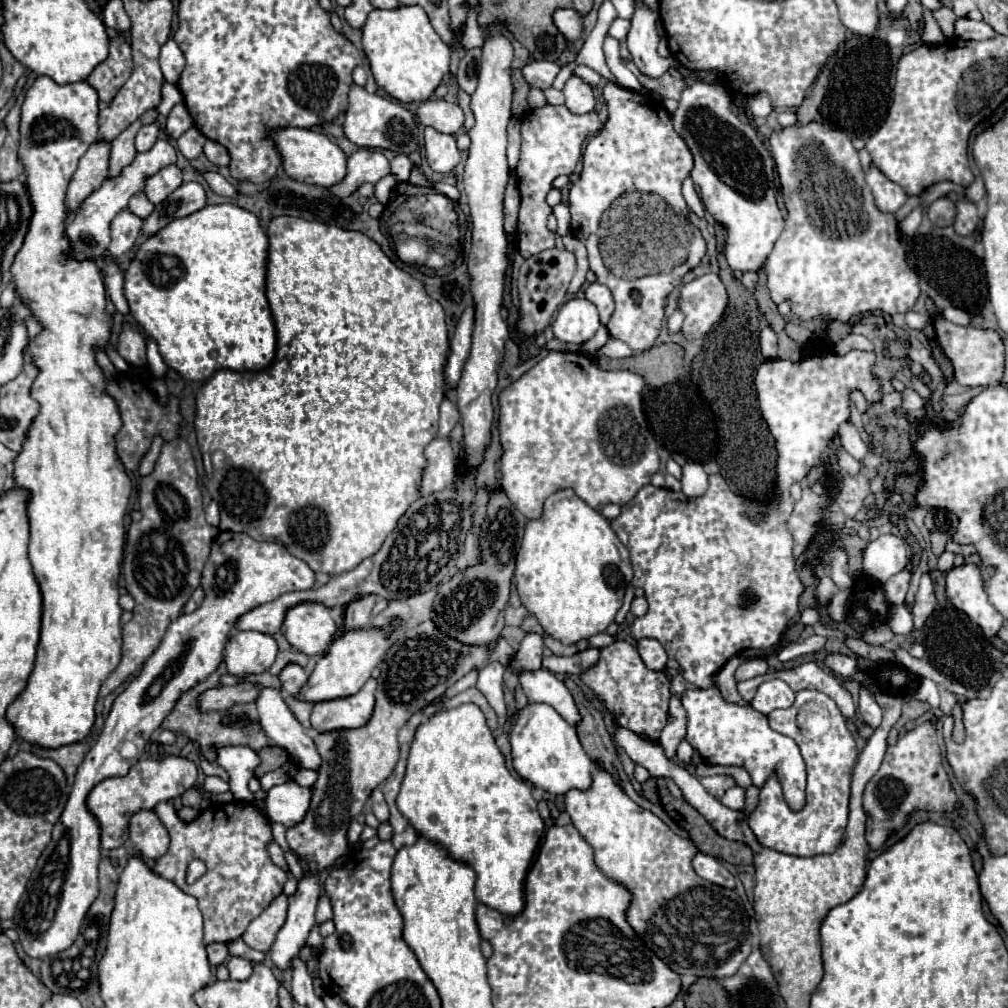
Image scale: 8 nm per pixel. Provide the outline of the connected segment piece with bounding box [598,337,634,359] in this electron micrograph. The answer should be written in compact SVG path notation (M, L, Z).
M610 337L608 345L606 345L606 347L602 347L598 355L608 355L608 357L612 357L612 359L622 359L622 357L632 357L632 355L634 355L634 351L632 351L626 343L622 343L622 341L618 341L618 339L612 339L612 337Z

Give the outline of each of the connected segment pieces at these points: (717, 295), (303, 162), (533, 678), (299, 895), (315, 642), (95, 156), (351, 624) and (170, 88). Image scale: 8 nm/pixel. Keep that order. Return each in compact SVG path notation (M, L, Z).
M708 273L682 285L678 309L684 315L682 333L688 341L704 337L722 317L728 297L718 275Z
M278 129L272 133L280 155L284 159L284 171L288 173L288 177L292 177L294 181L300 183L308 183L308 185L320 185L320 187L330 187L336 185L338 181L342 181L346 177L346 153L332 143L324 133L312 131L312 129Z
M538 669L538 671L528 671L522 673L520 685L528 697L528 703L548 703L554 707L572 727L580 723L580 713L576 709L576 703L564 685L554 673L548 669Z
M304 875L298 883L296 895L288 899L288 917L284 927L278 931L276 941L270 949L272 963L286 971L292 967L292 959L300 955L300 949L306 945L306 937L314 927L314 911L320 897L318 875Z
M302 603L286 613L282 631L288 643L304 655L324 655L334 641L336 623L320 603Z
M94 143L86 151L86 155L80 159L80 165L68 183L66 189L66 209L68 213L74 213L80 203L98 191L98 187L108 177L108 157L110 157L110 145L108 143Z
M366 595L362 599L352 601L346 607L346 617L344 617L344 627L350 629L370 629L370 613L374 607L376 597L374 595Z
M164 83L162 95L164 95L164 99L162 99L162 103L160 103L158 109L160 109L162 115L168 115L170 109L172 109L178 101L182 101L182 95L180 95L178 87L174 87L174 85L170 85L170 83Z

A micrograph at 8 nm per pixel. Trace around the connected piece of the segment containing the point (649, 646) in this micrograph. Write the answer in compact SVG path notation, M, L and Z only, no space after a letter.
M640 639L638 641L638 653L640 653L640 657L648 669L662 671L666 667L668 655L656 639Z

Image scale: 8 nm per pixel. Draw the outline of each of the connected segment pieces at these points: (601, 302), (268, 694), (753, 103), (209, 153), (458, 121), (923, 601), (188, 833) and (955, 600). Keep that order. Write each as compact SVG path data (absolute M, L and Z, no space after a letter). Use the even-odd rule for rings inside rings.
M592 283L586 289L586 299L590 299L590 303L596 305L596 309L600 313L600 321L602 321L602 325L606 325L608 319L610 319L610 315L614 313L614 299L612 299L610 289L606 285Z
M262 687L260 697L256 699L256 707L260 725L270 737L272 745L282 747L298 763L300 769L318 771L322 759L316 751L316 743L298 723L280 693L276 689Z
M758 93L758 95L750 97L748 109L754 117L768 117L772 113L772 105L770 105L770 99L766 97L766 93Z
M206 141L204 145L204 155L218 167L226 167L230 163L230 155L226 151L226 147L222 147L220 143L214 143L214 141Z
M444 99L424 101L418 111L416 119L422 127L434 127L438 133L458 133L464 125L464 113L456 103L448 103Z
M922 575L922 581L920 581L920 589L916 593L916 599L914 599L914 607L912 607L912 619L914 619L914 629L916 631L922 631L926 627L926 621L930 617L930 613L934 611L934 585L932 585L932 579L930 575Z
M170 801L158 803L154 807L154 813L162 821L162 825L168 829L170 849L164 857L160 857L156 861L152 871L158 873L160 877L172 881L174 885L186 885L186 893L198 899L198 907L204 915L204 943L206 945L210 945L210 943L230 943L230 941L242 937L242 933L246 931L250 921L254 917L258 917L282 893L286 877L288 877L286 871L282 867L274 865L270 855L268 855L268 845L274 841L270 819L256 805L238 803L238 801L210 803L210 807L202 809L198 813L198 817L190 823L182 821L176 815L176 809L172 807ZM194 859L204 861L206 873L200 879L196 879L192 885L188 885L186 883L186 871L188 871L190 861L194 861Z
M978 565L950 569L946 573L946 597L958 611L964 611L988 639L1002 629L1004 617L986 601Z

